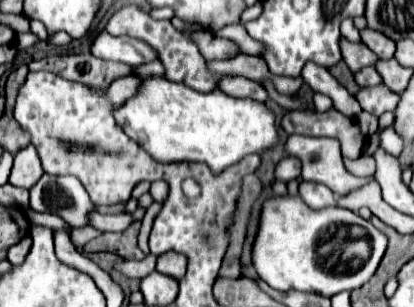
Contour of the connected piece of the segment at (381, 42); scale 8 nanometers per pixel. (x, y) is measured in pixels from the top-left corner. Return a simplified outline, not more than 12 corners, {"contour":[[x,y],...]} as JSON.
{"contour":[[370,28],[362,42],[382,60],[394,56],[394,42]]}

